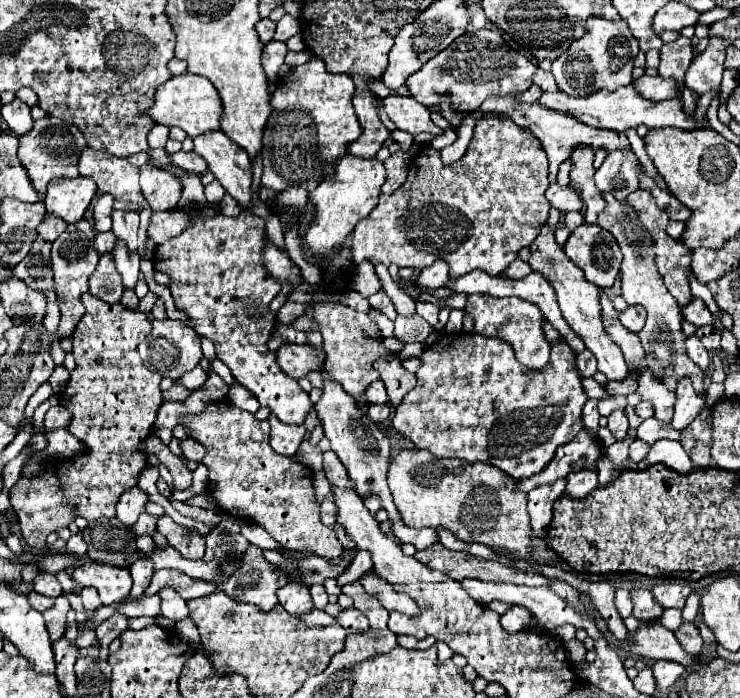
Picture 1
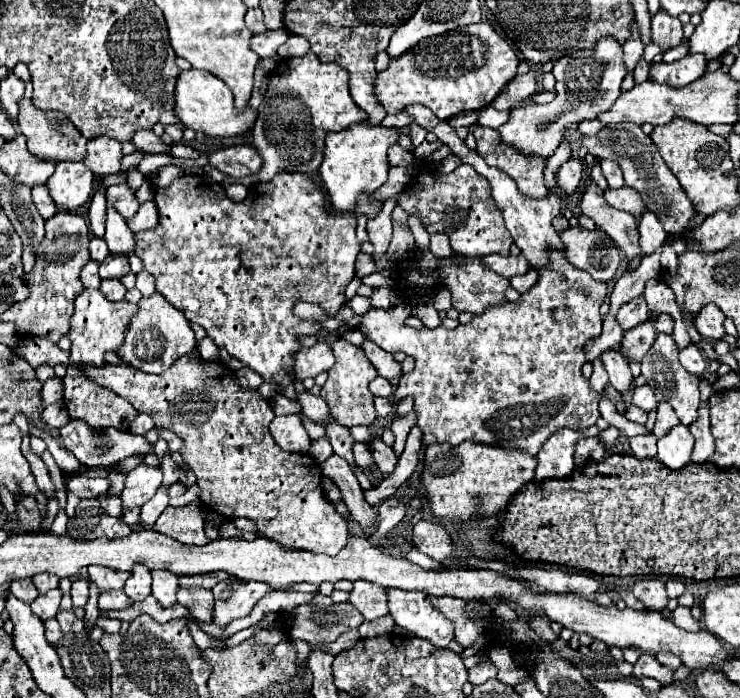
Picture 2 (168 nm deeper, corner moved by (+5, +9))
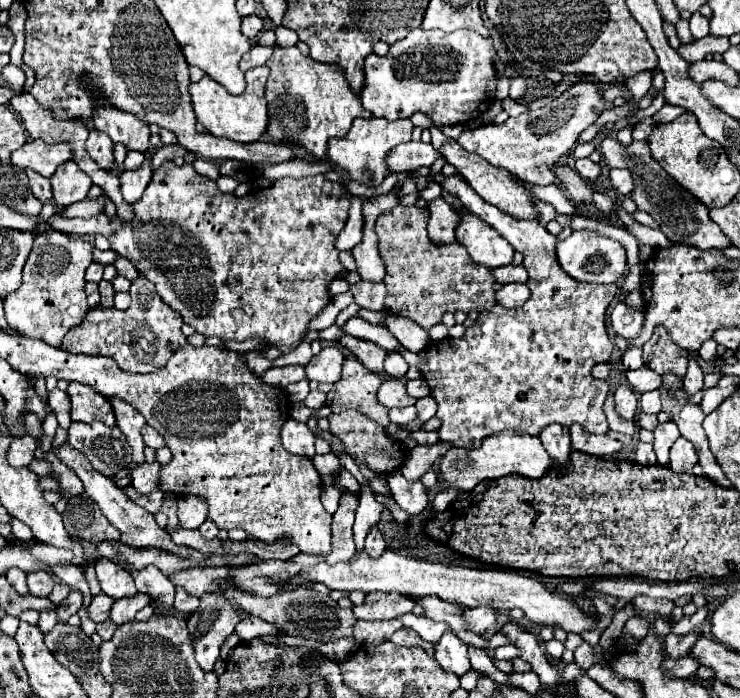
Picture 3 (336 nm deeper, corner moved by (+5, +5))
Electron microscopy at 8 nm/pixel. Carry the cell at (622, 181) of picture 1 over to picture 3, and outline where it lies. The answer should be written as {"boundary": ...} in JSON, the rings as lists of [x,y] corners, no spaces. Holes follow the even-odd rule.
{"boundary":[[[611,170],[611,184],[621,196],[629,196],[633,190],[633,174],[629,170]]]}

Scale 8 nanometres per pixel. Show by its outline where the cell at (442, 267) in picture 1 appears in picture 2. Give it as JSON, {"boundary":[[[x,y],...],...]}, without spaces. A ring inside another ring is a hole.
{"boundary":[[[433,234],[431,236],[431,248],[435,258],[449,258],[453,252],[451,252],[451,246],[449,246],[449,238],[445,234]]]}

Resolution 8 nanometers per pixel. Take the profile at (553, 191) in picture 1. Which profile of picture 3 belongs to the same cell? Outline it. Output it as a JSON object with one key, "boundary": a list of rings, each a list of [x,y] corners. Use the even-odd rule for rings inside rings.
{"boundary":[[[583,158],[583,160],[577,160],[575,170],[577,170],[585,180],[595,180],[595,178],[599,176],[599,172],[601,172],[601,166],[595,164],[595,162],[591,162],[589,158]]]}

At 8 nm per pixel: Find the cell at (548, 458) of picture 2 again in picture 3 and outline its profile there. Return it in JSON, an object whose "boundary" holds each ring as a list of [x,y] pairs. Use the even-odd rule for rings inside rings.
{"boundary":[[[549,424],[547,428],[543,428],[539,438],[541,438],[545,450],[553,456],[557,466],[565,466],[569,462],[571,440],[569,440],[569,428],[567,426]]]}

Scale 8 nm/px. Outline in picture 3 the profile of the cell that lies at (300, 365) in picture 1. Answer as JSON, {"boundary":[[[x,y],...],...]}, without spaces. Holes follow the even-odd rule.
{"boundary":[[[337,346],[323,348],[321,354],[313,356],[311,362],[305,366],[307,378],[315,380],[315,382],[335,384],[337,380],[341,380],[341,368],[343,368],[345,358],[347,358],[345,352]]]}

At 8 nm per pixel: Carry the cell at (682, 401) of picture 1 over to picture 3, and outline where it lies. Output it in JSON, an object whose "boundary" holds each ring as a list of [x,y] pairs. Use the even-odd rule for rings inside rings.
{"boundary":[[[663,422],[655,428],[655,454],[657,454],[657,462],[661,466],[667,466],[669,464],[669,448],[671,444],[679,438],[679,430],[677,430],[677,424],[675,422]]]}

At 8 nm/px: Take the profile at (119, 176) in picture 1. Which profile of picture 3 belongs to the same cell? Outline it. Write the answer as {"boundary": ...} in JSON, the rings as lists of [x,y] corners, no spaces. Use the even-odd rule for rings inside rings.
{"boundary":[[[91,128],[89,138],[87,138],[85,144],[87,144],[87,152],[91,154],[91,158],[93,158],[101,168],[107,168],[107,170],[113,168],[115,162],[113,162],[113,152],[111,152],[111,148],[113,148],[111,138],[107,138],[107,136],[103,136],[103,132]]]}

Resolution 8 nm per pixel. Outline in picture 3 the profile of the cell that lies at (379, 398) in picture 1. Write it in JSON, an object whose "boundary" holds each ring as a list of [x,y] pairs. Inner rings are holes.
{"boundary":[[[387,378],[383,382],[383,386],[379,388],[377,398],[387,408],[403,408],[403,406],[411,406],[411,404],[417,402],[413,396],[407,394],[405,382],[403,380],[395,380],[395,378]]]}

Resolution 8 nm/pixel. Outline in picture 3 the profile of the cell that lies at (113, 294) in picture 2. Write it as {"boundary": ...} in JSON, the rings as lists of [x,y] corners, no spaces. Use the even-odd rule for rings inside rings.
{"boundary":[[[101,280],[101,282],[99,282],[99,294],[101,294],[101,306],[113,306],[113,296],[115,296],[115,290],[113,290],[111,282]]]}

